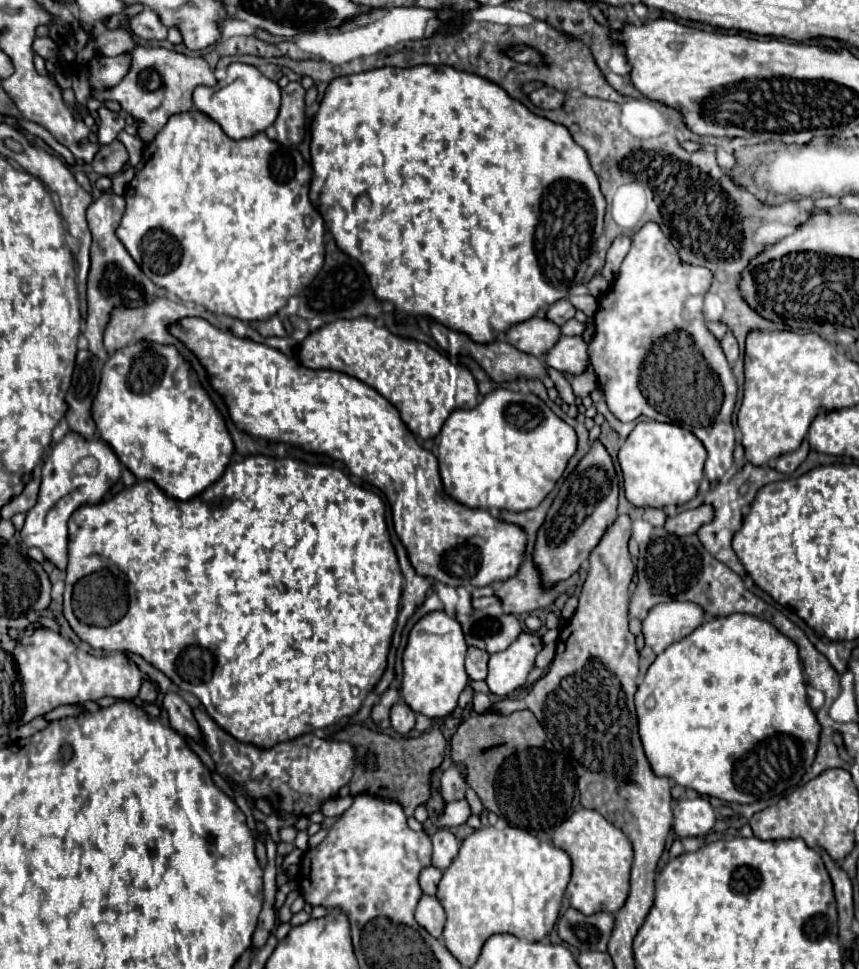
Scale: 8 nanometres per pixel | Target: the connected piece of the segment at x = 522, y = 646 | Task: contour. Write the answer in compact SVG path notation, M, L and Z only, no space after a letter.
M523 631L505 651L493 653L489 657L489 675L485 683L489 691L497 697L507 697L515 689L519 689L527 673L535 665L537 653L543 649L543 641L537 633Z

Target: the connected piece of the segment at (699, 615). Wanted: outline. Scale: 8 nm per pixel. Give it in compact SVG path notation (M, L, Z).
M669 601L659 603L649 609L643 619L645 647L639 653L639 673L647 673L655 657L665 651L671 643L687 637L705 621L703 609L689 601Z

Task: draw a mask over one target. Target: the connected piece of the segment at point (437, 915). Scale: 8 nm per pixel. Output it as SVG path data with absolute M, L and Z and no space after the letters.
M423 895L417 903L415 909L415 921L433 937L441 937L443 933L443 925L445 925L445 911L441 907L441 903L437 901L437 897L431 895Z

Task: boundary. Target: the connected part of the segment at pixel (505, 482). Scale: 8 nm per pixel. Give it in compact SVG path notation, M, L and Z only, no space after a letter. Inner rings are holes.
M495 389L483 397L483 401L473 409L455 409L441 433L439 433L439 471L445 491L459 503L477 509L509 509L527 511L535 509L555 487L557 479L563 475L567 461L577 449L577 433L559 419L537 395Z

